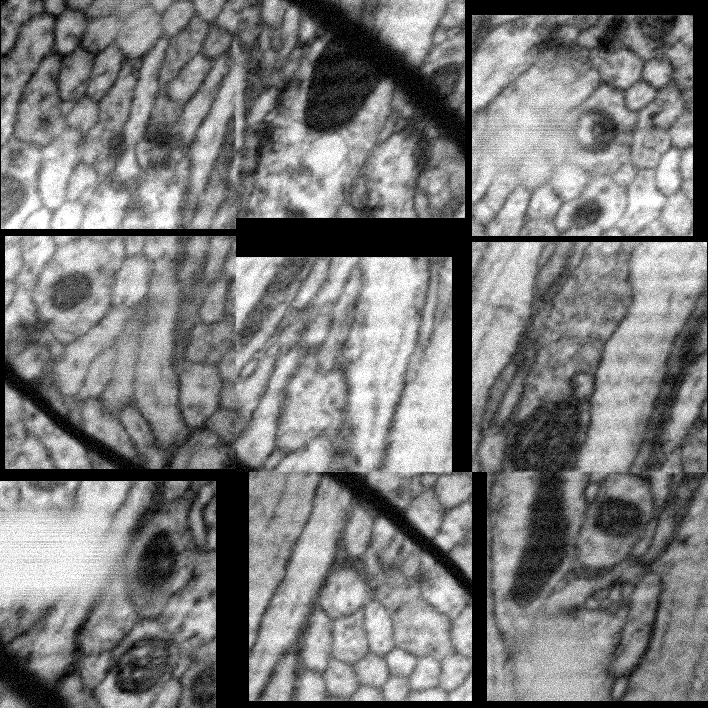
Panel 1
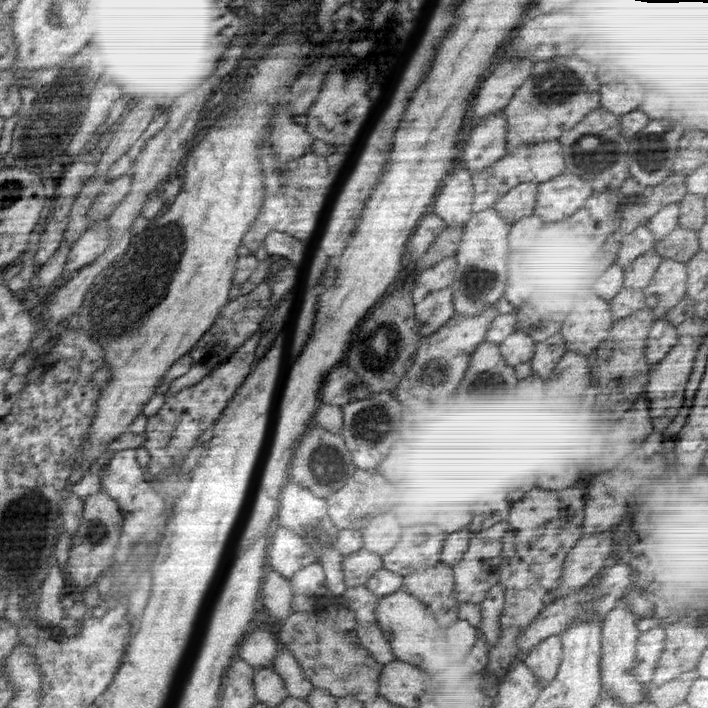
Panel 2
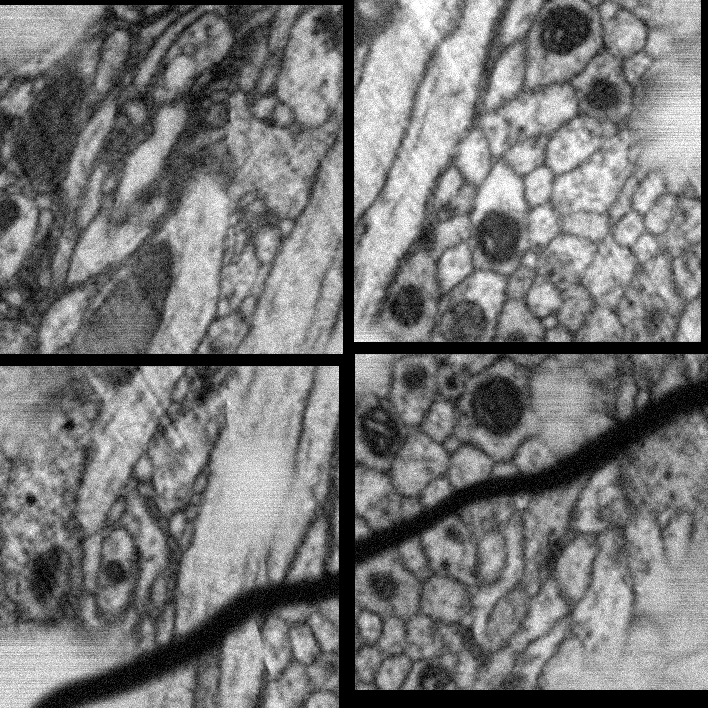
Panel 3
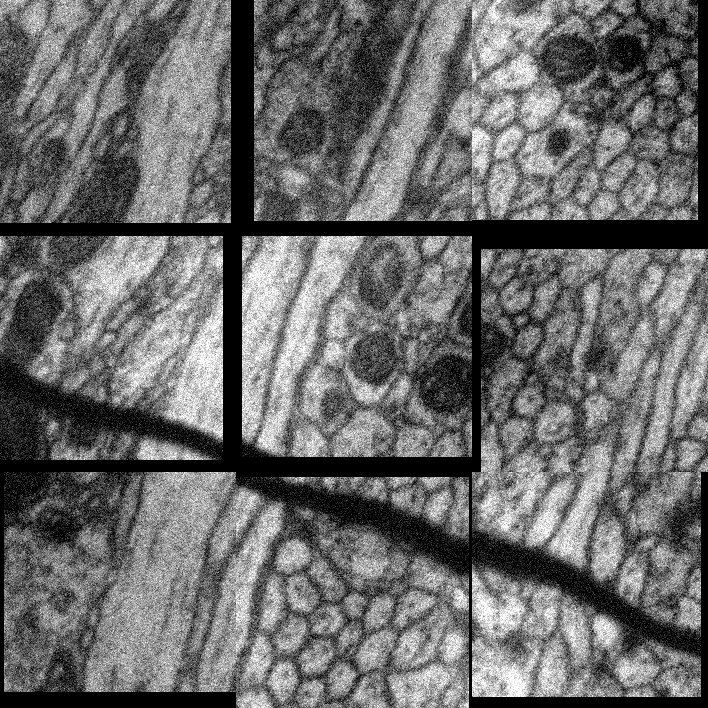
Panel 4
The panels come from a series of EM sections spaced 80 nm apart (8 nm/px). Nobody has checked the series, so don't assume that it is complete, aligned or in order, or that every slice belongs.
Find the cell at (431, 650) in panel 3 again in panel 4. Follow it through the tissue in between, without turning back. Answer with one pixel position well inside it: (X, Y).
(412, 605)

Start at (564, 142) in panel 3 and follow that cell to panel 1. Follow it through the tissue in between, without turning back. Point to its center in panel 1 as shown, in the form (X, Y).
(569, 181)

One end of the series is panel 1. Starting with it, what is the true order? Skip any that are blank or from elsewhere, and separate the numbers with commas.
1, 4, 2, 3

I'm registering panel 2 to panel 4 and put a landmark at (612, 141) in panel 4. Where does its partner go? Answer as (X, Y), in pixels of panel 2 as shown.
(637, 237)

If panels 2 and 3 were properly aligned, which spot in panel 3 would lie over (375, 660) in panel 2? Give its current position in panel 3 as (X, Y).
(415, 575)

